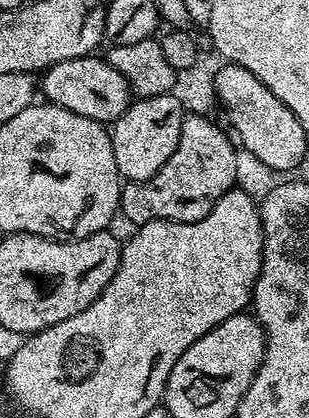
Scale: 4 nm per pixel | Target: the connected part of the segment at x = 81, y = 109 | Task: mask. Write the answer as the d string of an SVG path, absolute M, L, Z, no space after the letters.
M89 56L86 58L75 58L74 60L62 60L48 67L42 74L42 94L44 94L49 103L53 106L61 106L70 112L78 112L78 116L86 116L95 122L111 124L116 122L134 101L134 95L131 88L128 87L128 81L103 57Z

